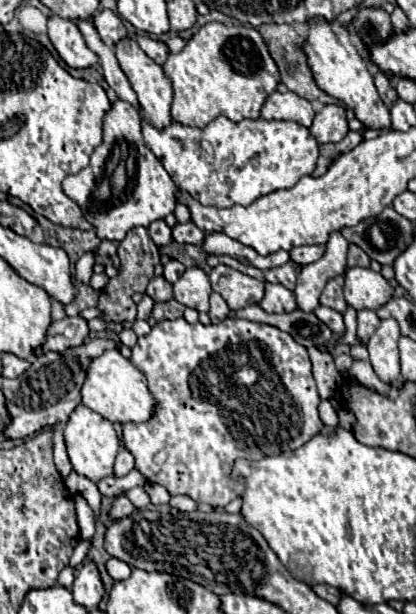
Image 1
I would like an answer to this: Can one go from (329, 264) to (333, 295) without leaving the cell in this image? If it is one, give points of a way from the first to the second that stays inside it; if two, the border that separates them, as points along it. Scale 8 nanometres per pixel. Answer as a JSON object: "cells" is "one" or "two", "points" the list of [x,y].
{"cells":"two","points":[[319,304],[319,298],[321,297],[322,291],[325,288],[326,283],[330,279],[333,279],[334,277],[337,277],[338,275],[345,273]]}

